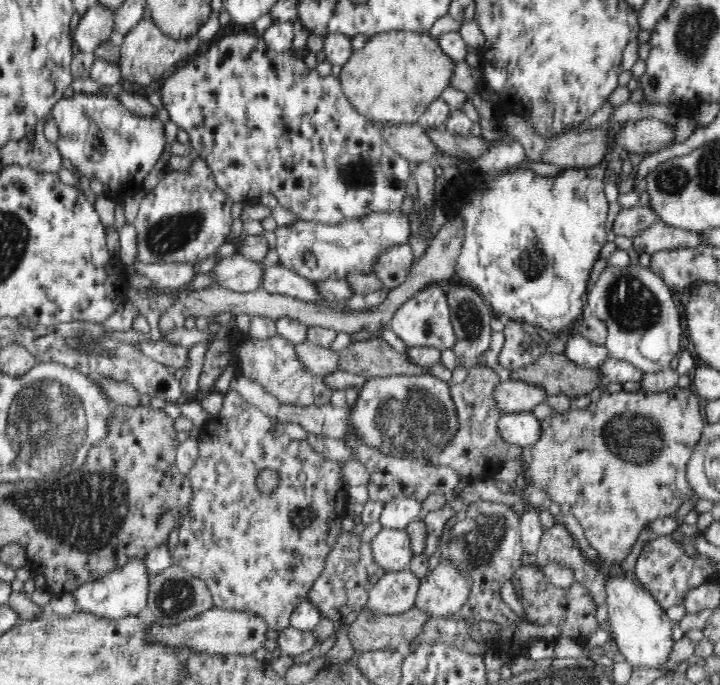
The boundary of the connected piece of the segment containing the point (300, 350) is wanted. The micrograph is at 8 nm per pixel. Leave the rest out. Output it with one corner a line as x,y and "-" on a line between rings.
308,340
295,345
298,361
312,375
324,378
332,372
338,372
338,352
331,347
318,346

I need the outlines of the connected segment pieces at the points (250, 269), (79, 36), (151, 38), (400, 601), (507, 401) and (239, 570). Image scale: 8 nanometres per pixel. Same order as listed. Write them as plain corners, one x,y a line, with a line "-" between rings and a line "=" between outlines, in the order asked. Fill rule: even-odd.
239,253
220,260
212,271
213,282
216,282
217,286
236,293
252,292
262,288
264,274
266,272
263,264
249,260
=
102,3
91,5
80,16
74,39
82,52
92,53
101,46
110,36
114,36
115,11
=
145,14
126,35
121,43
121,76
132,82
137,82
142,86
148,86
152,82
162,80
162,76
168,71
172,71
183,60
189,58
193,52
201,46
197,33
189,37
173,38
169,34
162,33
154,19
149,14
=
409,568
387,571
371,586
366,606
387,615
403,613
415,606
420,583
=
521,381
500,382
492,391
493,400
503,413
532,412
540,402
544,402
547,392
534,384
=
231,389
224,394
224,406
222,406
222,410
220,410
218,414
209,415
200,429
199,436
196,438
196,443
198,443
198,460
196,460
188,474
194,496
193,499
190,500
189,512
180,520
181,525
178,531
179,542
171,554
173,564
185,568
190,574
196,576
196,578
204,580
204,583
206,583
206,586
210,589
213,606
229,611
247,612
247,614
256,615
259,616
260,619
263,619
263,622
265,622
267,626
263,647
270,652
274,652
277,647
276,639
278,633
283,628
290,626
289,618
291,617
292,611
301,602
307,600
307,594
311,589
312,583
315,582
324,568
327,554
330,552
330,549
333,549
335,540
343,532
341,524
342,519
347,517
348,504
346,497
348,485
343,480
341,472
343,461
330,460
324,457
314,451
306,439
292,439
287,436
284,431
285,424
277,420
276,417
268,416
253,404
246,402
238,391
-
261,469
276,469
281,475
276,490
270,494
262,494
262,491
255,486
255,474

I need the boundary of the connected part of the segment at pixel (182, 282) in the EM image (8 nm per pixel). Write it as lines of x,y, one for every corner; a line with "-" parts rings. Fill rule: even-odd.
137,261
131,270
138,271
164,290
184,288
196,278
190,263
144,264

